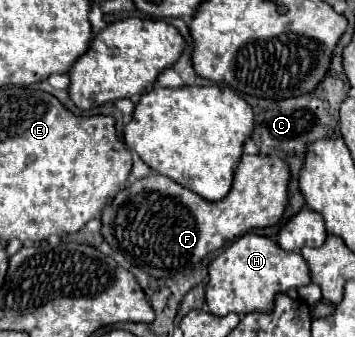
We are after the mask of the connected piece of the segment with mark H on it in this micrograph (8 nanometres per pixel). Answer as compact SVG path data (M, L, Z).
M258 234L236 238L210 264L210 282L206 286L206 304L212 314L226 316L230 312L246 316L250 312L274 310L276 294L286 294L290 288L312 284L310 270L300 252L286 252L274 240Z

